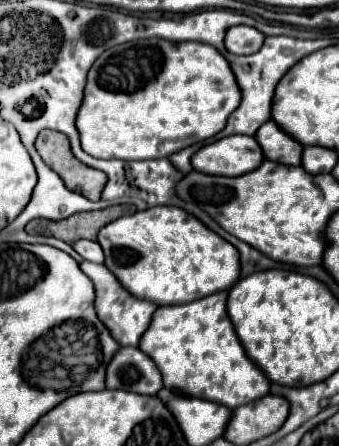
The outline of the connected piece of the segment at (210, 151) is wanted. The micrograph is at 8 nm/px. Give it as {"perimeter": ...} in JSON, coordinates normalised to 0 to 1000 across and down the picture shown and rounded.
{"perimeter":[[[690,300],[596,327],[572,345],[566,372],[572,381],[608,390],[702,395],[761,377],[773,359],[779,345],[743,305]]]}

